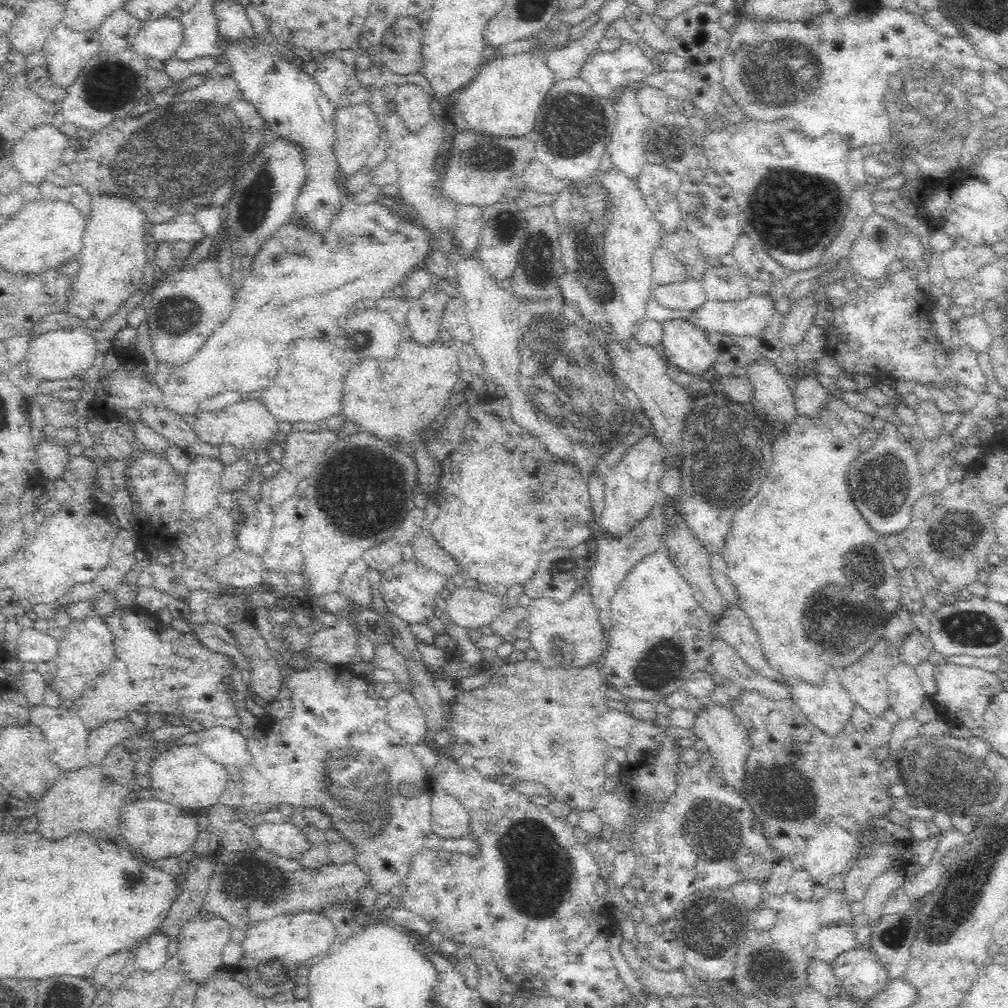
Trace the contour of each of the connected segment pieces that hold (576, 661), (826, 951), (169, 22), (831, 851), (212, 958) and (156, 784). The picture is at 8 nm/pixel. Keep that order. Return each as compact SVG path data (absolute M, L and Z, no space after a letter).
M576 588L575 594L558 603L540 598L530 606L530 616L527 619L532 624L532 636L529 644L537 652L537 658L545 667L554 669L570 669L580 666L599 664L607 650L604 644L604 630L598 620L598 612L594 607L591 594L585 588Z
M822 928L816 938L816 959L832 965L838 956L859 948L858 935L854 930L845 928Z
M162 17L143 22L140 33L136 35L132 45L133 50L145 59L166 60L175 59L178 48L183 42L184 27L176 18Z
M840 825L826 830L820 829L809 841L810 848L804 850L804 870L816 880L816 884L826 884L832 876L850 870L856 859L855 851L859 837L851 830L842 830Z
M198 910L189 920L184 922L179 928L180 934L177 936L180 940L180 950L178 956L182 956L183 971L188 983L199 985L212 978L223 964L223 949L226 944L232 941L232 928L230 924L215 912Z
M184 744L173 747L172 750L160 754L160 758L156 758L156 762L152 764L152 772L149 772L149 784L151 790L154 788L158 799L190 810L210 808L219 803L220 796L231 779L230 774L220 763L204 758L202 754L199 744Z

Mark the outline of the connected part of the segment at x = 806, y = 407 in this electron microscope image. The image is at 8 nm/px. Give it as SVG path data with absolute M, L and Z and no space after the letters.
M816 376L796 377L796 390L793 397L795 400L795 410L798 416L805 419L816 418L827 404L829 392L820 385Z

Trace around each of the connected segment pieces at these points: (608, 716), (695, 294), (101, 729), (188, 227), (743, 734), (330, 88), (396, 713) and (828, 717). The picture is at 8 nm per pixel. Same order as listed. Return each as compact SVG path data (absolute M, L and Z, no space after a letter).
M607 709L598 719L598 732L606 740L609 748L626 750L632 738L632 728L635 721L625 712Z
M686 279L681 283L655 286L651 298L673 311L682 308L686 313L698 308L705 301L705 292L700 282Z
M130 720L107 722L88 731L87 754L90 763L98 764L113 746L134 734L134 724Z
M194 212L177 214L166 222L154 223L148 227L149 233L146 234L146 240L152 238L150 242L156 244L162 241L166 241L170 245L179 241L197 243L205 236L203 228L196 221Z
M707 698L700 703L702 706L695 714L694 726L690 733L695 733L699 739L704 740L706 749L717 760L720 776L724 782L742 792L746 757L751 751L750 733L742 725L740 717L727 705L714 704Z
M332 51L325 53L322 53L313 77L329 102L336 108L352 103L368 103L367 92L358 81L353 65L334 58Z
M401 688L387 701L387 725L410 746L425 744L428 730L425 714L410 691Z
M828 672L824 678L824 684L820 684L820 686L808 686L806 682L792 677L787 679L786 684L790 689L792 700L800 707L808 722L828 738L835 739L840 736L851 722L854 704L846 689L840 684L836 672Z

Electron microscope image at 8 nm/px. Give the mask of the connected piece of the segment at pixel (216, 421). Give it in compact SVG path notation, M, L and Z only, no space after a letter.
M251 396L228 406L220 412L198 412L198 416L192 419L191 427L195 432L197 441L210 444L210 446L220 446L220 444L230 444L237 450L248 449L258 450L267 446L271 436L277 429L277 420L264 408L257 396Z

